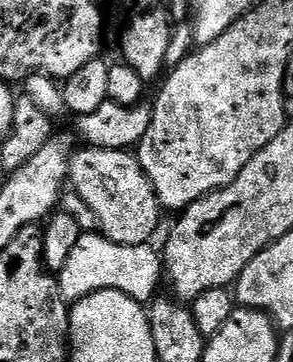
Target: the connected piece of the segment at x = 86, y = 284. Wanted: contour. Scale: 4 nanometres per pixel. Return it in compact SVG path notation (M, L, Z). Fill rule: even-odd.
M84 233L72 248L68 265L57 272L62 296L68 301L77 301L97 291L116 289L140 304L149 304L159 294L158 278L161 280L164 275L163 260L152 248L144 243L135 247L120 245L101 233Z

